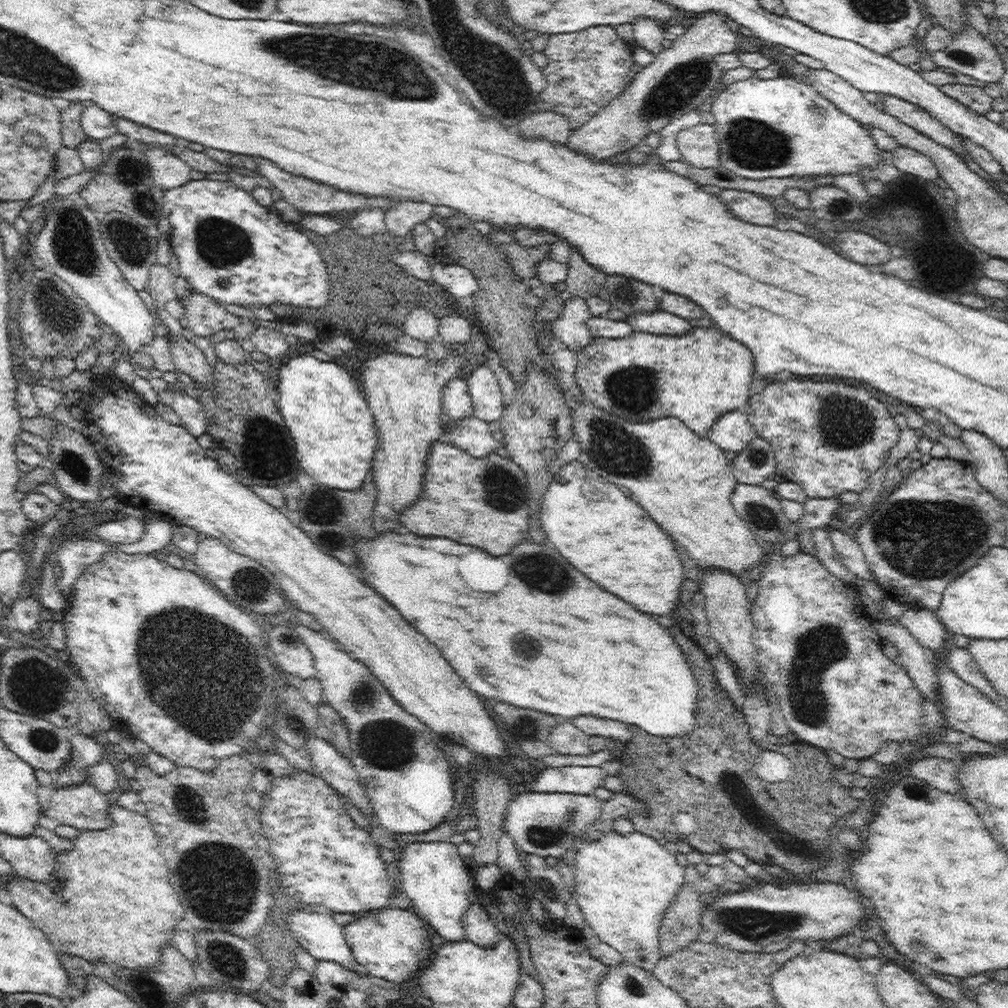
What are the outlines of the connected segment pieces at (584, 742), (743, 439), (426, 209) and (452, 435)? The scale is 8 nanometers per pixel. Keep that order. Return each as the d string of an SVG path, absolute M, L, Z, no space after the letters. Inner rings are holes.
M561 720L552 728L548 736L550 746L558 754L570 756L588 756L592 754L589 736L578 730L568 720Z
M732 410L722 414L713 424L707 437L723 451L738 453L754 438L754 429L743 410Z
M400 200L400 204L396 202L385 213L386 230L394 236L404 237L417 224L427 221L432 212L430 204L422 204L422 202L416 204L416 202L409 200Z
M476 415L468 416L460 422L456 422L454 428L447 428L447 426L442 426L444 432L442 432L440 441L448 441L458 445L461 449L464 449L468 454L474 456L474 458L482 458L486 454L492 454L492 452L497 452L498 448L501 447L500 441L496 440L492 436L491 428L488 426L486 421L480 420Z

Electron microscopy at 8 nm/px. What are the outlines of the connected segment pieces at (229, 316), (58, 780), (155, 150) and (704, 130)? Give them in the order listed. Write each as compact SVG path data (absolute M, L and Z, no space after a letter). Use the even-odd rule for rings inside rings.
M195 290L190 291L188 304L185 306L184 317L188 319L188 329L198 337L210 337L223 329L234 331L234 341L240 343L249 339L256 330L252 321L242 320L240 317L226 311L220 302L208 298Z
M71 734L69 741L72 747L72 759L55 773L55 785L61 788L87 782L88 768L98 764L100 758L107 755L107 749L96 742L92 736Z
M150 144L145 148L146 158L156 183L163 191L181 186L190 180L191 166L176 156L172 148Z
M714 125L697 126L680 130L676 136L682 159L700 169L720 166L720 143Z

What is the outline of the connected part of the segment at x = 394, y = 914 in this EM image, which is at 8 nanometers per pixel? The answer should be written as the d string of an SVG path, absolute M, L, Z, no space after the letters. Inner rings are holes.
M384 907L367 912L344 926L343 935L363 972L398 985L433 958L427 929L427 922L414 910Z

